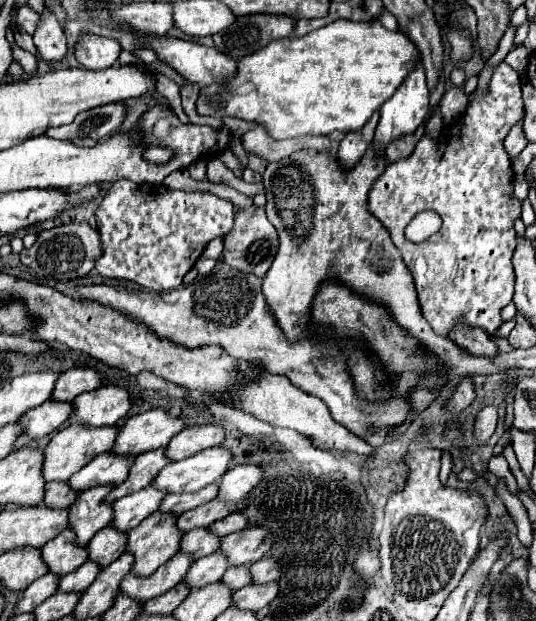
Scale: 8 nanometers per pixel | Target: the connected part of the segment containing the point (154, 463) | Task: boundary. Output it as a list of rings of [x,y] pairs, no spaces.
[[[158,449],[158,451],[148,451],[148,453],[142,453],[134,459],[132,467],[130,467],[130,473],[126,477],[126,481],[118,487],[114,487],[108,497],[106,497],[106,503],[114,503],[116,499],[124,497],[124,495],[130,495],[134,491],[140,491],[144,487],[148,487],[150,479],[154,479],[154,475],[158,475],[158,471],[162,467],[168,465],[168,459],[164,457],[164,449]]]

